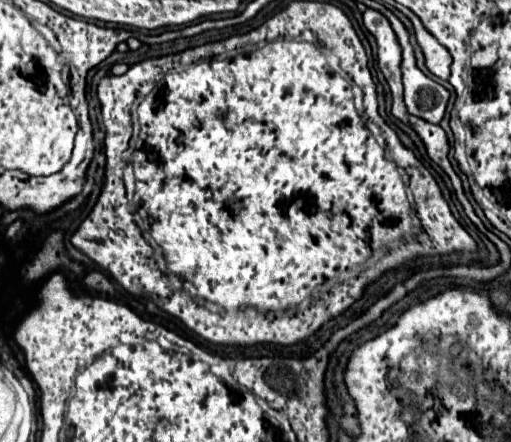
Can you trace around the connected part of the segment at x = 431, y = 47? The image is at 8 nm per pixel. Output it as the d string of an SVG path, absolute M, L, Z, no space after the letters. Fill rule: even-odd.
M420 20L412 22L412 26L414 26L414 32L416 32L416 42L418 42L418 46L424 52L426 68L436 78L448 80L448 76L450 76L450 54L446 52L446 48L442 48L434 40L434 36L428 36L428 32L426 32L426 28L422 28L422 22Z

